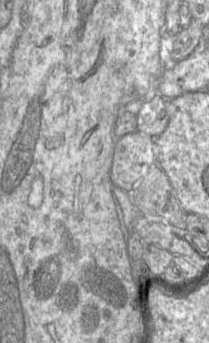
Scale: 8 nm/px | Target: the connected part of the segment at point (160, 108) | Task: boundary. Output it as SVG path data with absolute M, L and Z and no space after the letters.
M156 94L150 101L143 101L136 118L137 132L157 137L169 122L168 100Z

